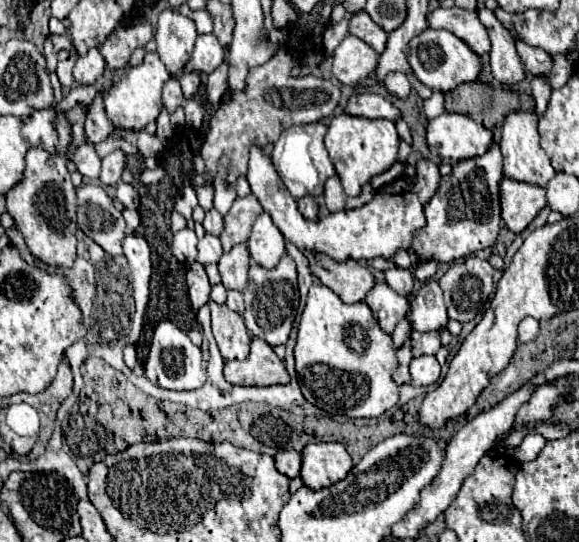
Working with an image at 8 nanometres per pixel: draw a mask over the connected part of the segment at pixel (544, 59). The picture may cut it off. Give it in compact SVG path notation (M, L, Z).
M516 39L516 47L518 47L518 55L520 55L528 73L532 73L534 77L548 77L550 75L550 69L554 63L550 53L530 47L530 45L522 43L520 39Z

